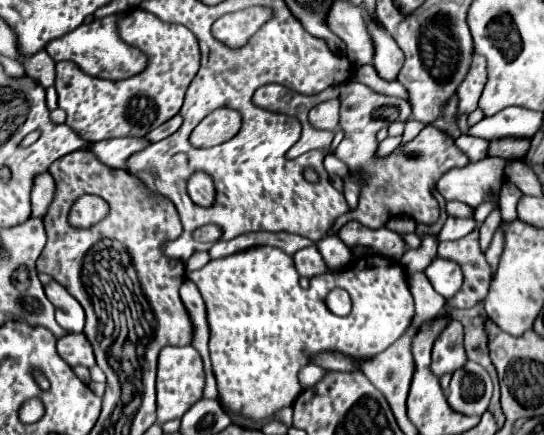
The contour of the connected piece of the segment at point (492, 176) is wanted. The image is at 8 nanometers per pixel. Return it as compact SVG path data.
M486 157L478 163L446 171L436 187L444 199L456 199L478 207L490 189L498 195L504 181L504 165L507 165L505 159Z

